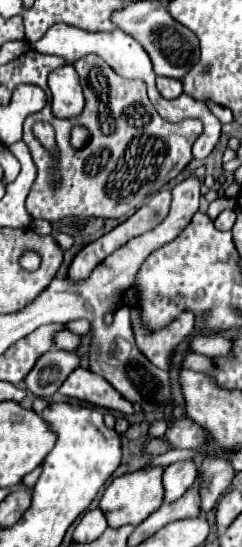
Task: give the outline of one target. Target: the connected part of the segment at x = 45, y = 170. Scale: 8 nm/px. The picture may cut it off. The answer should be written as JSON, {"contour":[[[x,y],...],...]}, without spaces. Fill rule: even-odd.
{"contour":[[[87,55],[75,61],[75,71],[85,93],[83,113],[77,119],[57,119],[53,117],[51,105],[47,103],[43,111],[29,115],[23,123],[23,141],[27,143],[37,165],[37,179],[33,181],[25,207],[33,219],[45,219],[49,223],[61,223],[69,219],[73,227],[83,229],[89,217],[117,219],[129,215],[133,209],[139,209],[145,203],[147,195],[153,195],[157,189],[175,179],[193,159],[191,147],[201,135],[203,125],[199,119],[185,119],[181,123],[163,121],[147,97],[145,83],[141,79],[119,77],[97,55]],[[35,121],[47,121],[55,127],[63,179],[59,187],[49,185],[51,157],[33,137],[31,127]],[[73,125],[87,125],[91,129],[91,141],[87,147],[71,147],[69,135]],[[109,177],[111,187],[107,189]]]}

